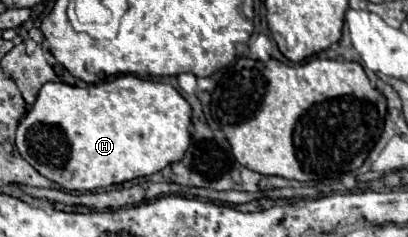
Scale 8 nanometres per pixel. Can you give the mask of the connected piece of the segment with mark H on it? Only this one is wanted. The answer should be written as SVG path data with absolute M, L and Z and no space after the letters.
M118 75L84 89L68 83L46 83L34 107L18 125L16 149L40 175L60 187L68 191L94 191L158 173L170 163L180 161L190 147L190 123L192 107L170 83L148 81L136 75Z

